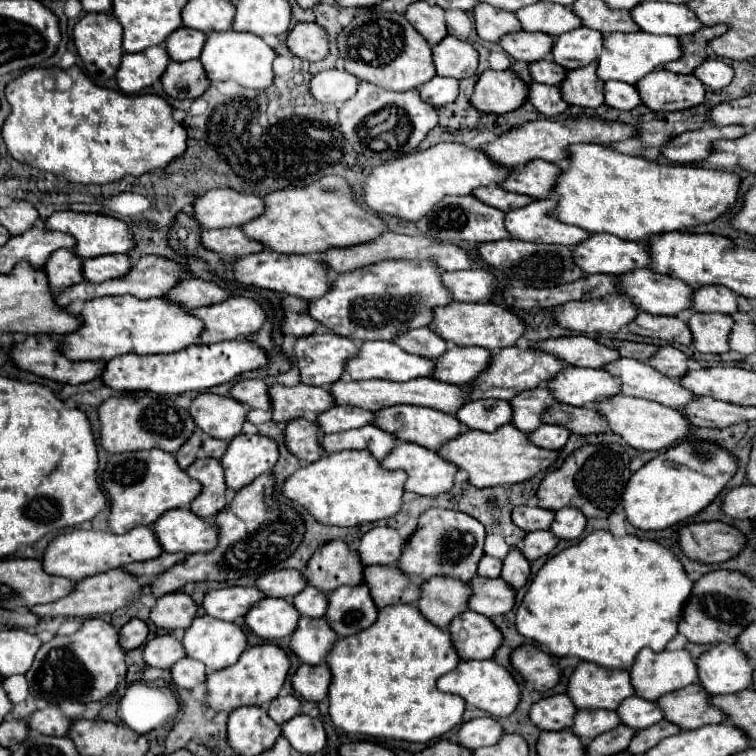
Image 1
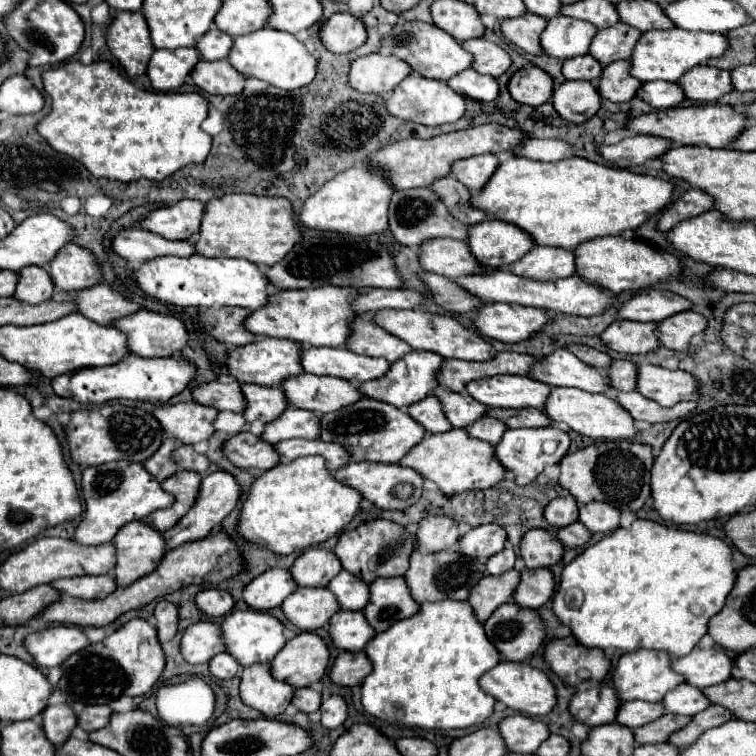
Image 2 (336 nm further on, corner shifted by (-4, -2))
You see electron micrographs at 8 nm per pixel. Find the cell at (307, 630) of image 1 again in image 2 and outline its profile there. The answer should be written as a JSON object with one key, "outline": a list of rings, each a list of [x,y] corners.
{"outline":[[[339,610],[329,624],[333,644],[349,652],[361,652],[375,636],[375,630],[361,610]]]}

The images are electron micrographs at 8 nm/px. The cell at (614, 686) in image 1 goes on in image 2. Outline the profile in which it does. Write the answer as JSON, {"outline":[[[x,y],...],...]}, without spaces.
{"outline":[[[635,650],[621,656],[611,682],[617,688],[619,698],[623,702],[629,702],[629,700],[661,702],[663,696],[675,686],[679,686],[681,682],[685,682],[685,678],[671,668],[671,656],[665,650]]]}

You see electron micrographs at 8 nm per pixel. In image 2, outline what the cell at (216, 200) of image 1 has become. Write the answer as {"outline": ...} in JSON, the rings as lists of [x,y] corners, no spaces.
{"outline":[[[179,200],[171,206],[151,210],[139,226],[167,240],[193,240],[203,216],[203,202],[199,200]]]}

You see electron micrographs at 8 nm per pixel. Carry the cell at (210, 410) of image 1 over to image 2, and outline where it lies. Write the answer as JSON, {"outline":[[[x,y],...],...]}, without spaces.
{"outline":[[[197,402],[159,406],[153,410],[153,416],[159,420],[161,428],[171,434],[181,444],[195,444],[207,440],[215,428],[213,420],[217,410],[201,406]]]}

